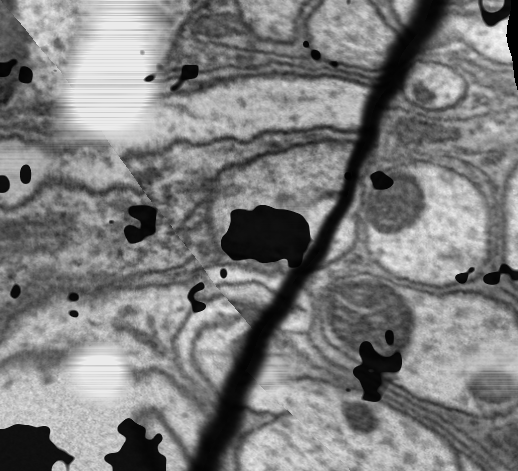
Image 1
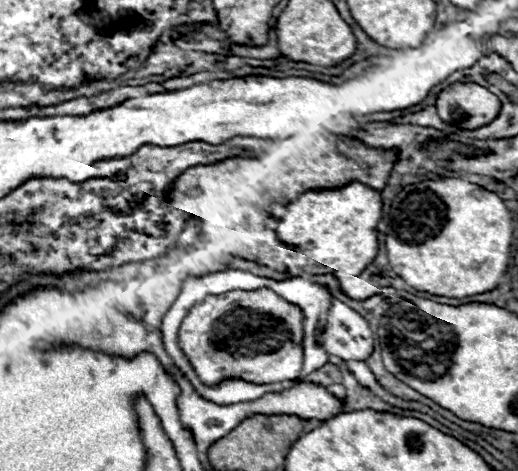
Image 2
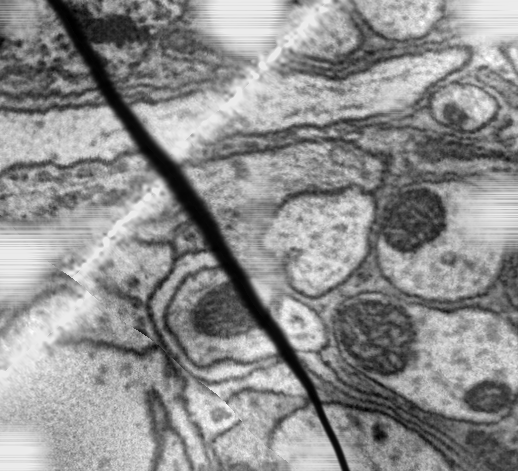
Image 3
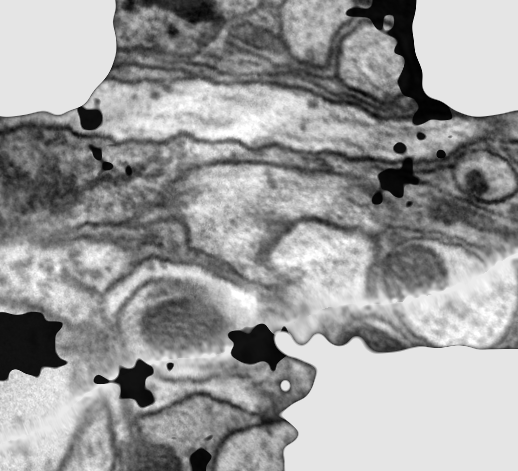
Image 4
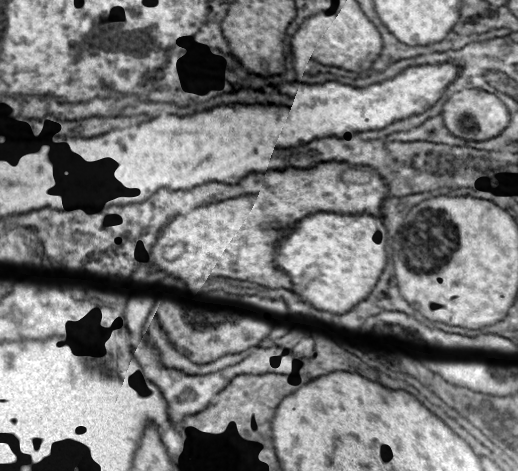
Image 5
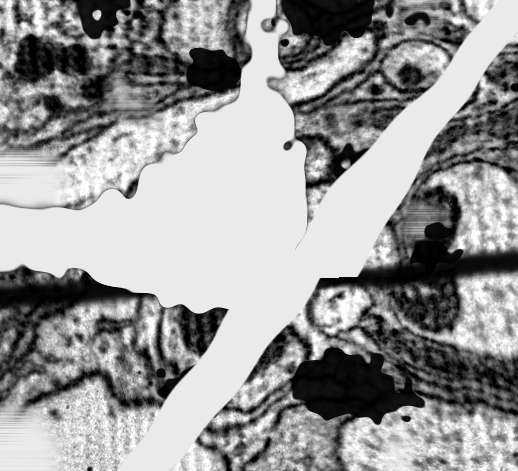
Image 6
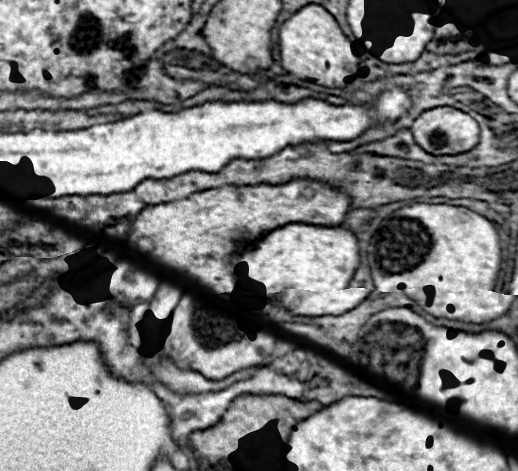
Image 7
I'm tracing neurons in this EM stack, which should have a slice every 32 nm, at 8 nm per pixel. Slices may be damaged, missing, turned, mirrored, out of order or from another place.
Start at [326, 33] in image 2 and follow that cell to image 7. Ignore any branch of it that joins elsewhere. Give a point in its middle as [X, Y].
[312, 46]

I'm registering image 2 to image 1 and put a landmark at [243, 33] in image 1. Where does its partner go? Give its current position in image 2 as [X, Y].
[221, 39]

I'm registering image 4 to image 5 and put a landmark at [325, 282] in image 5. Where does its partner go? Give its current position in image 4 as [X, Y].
[302, 289]

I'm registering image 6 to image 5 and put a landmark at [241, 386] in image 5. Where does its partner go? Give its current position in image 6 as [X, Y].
[293, 417]

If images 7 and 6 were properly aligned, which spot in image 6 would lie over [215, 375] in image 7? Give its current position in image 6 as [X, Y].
[252, 405]

